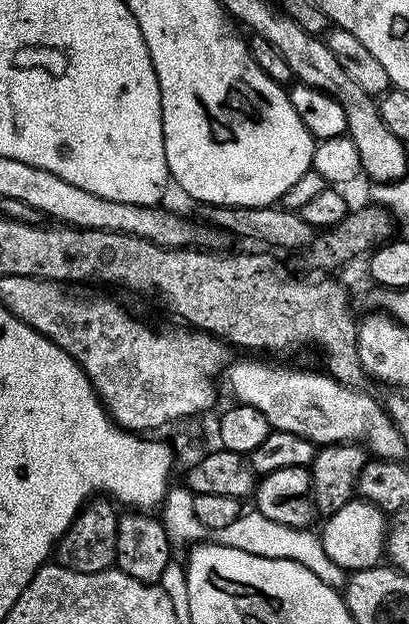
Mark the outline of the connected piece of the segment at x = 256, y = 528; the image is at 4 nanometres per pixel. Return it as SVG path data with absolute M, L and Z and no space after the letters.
M257 510L249 511L243 511L234 522L218 530L216 532L217 543L226 544L230 548L239 548L260 558L300 562L305 568L312 570L312 574L316 574L320 582L339 590L345 589L348 579L347 569L336 566L336 562L332 562L332 558L324 554L322 538L317 531L310 528L284 526L284 522L272 522L272 518L264 518L264 514L260 514Z

